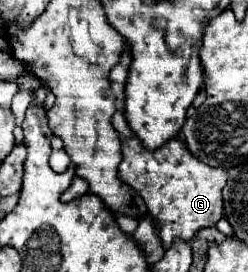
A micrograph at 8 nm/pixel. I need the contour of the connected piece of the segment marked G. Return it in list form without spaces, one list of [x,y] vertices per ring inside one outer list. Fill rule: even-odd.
[[[126,45],[124,55],[120,57],[118,65],[110,73],[112,93],[116,97],[116,113],[112,117],[112,127],[118,131],[122,141],[122,163],[118,167],[118,175],[122,181],[126,181],[142,195],[148,213],[156,219],[162,245],[164,249],[168,249],[174,237],[190,241],[198,229],[214,227],[218,223],[218,219],[222,217],[222,189],[226,185],[228,173],[222,167],[210,167],[204,165],[200,159],[192,157],[184,141],[178,137],[166,141],[156,151],[150,151],[142,145],[142,141],[130,131],[128,121],[124,117],[124,103],[126,103],[124,89],[126,89],[130,63],[132,63],[132,53],[130,47]]]

